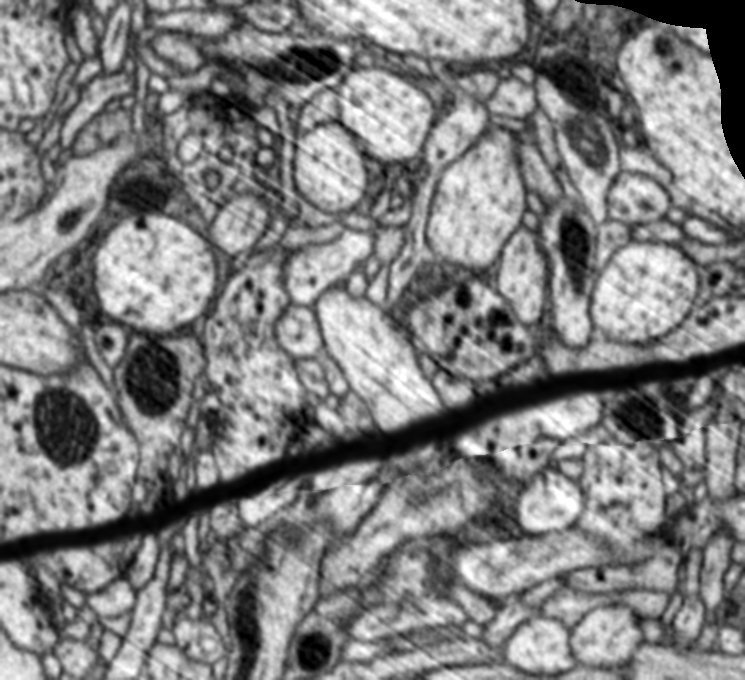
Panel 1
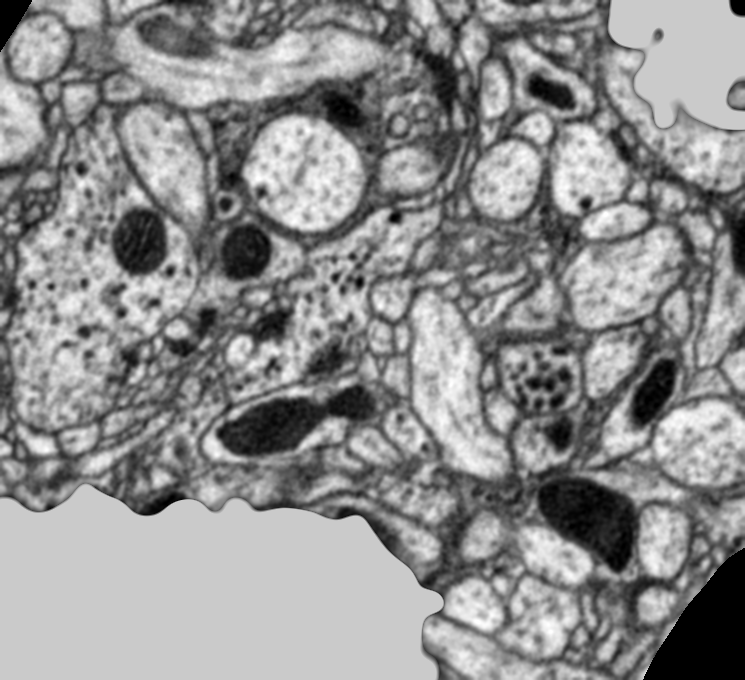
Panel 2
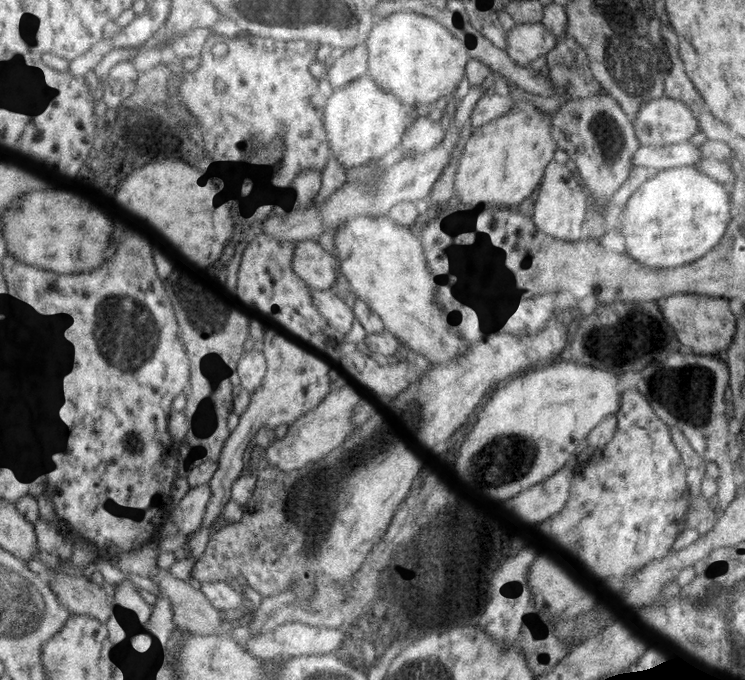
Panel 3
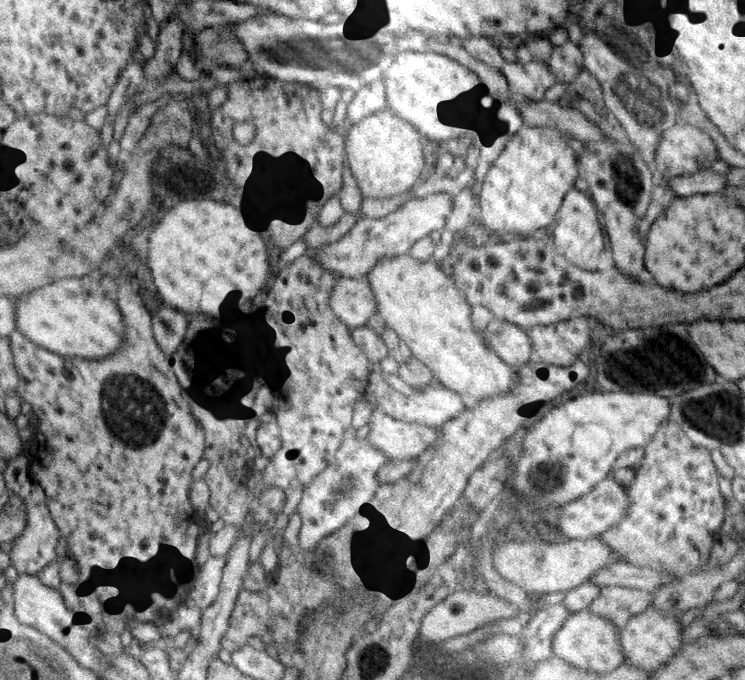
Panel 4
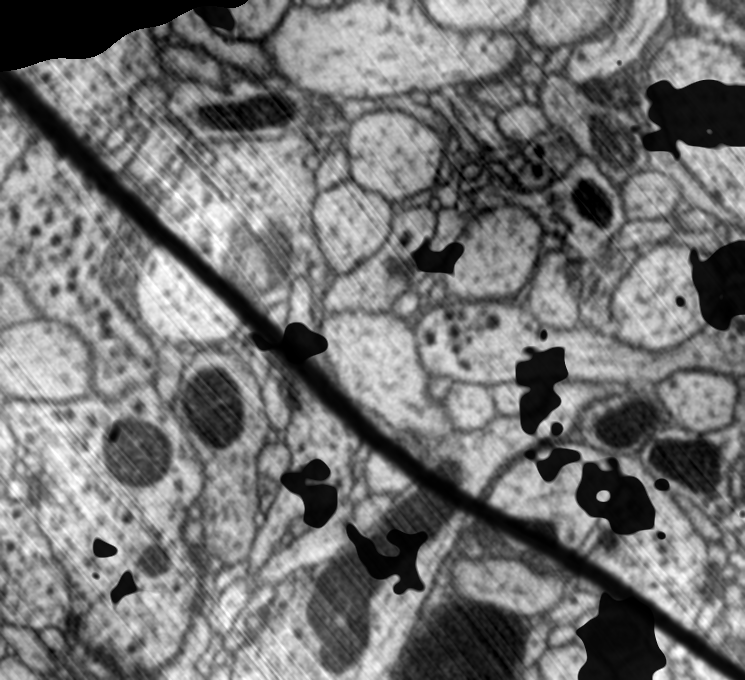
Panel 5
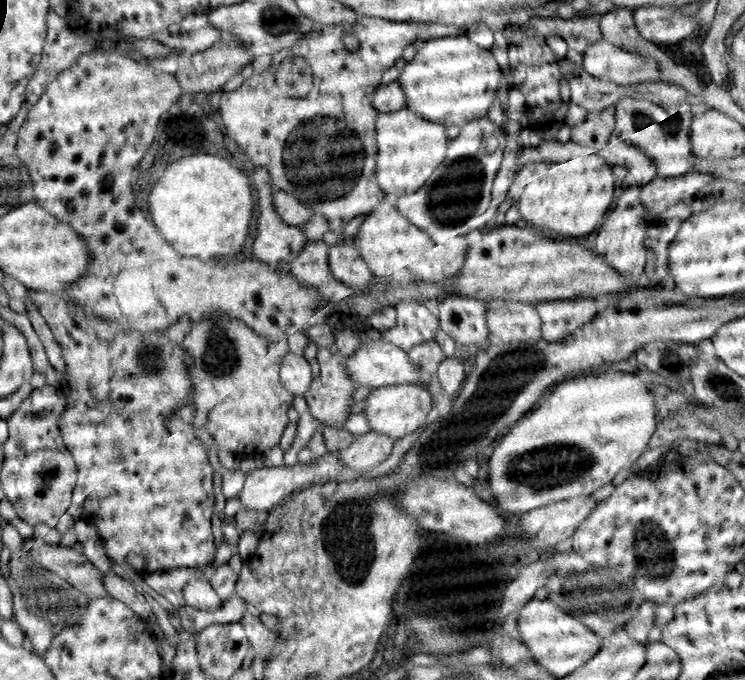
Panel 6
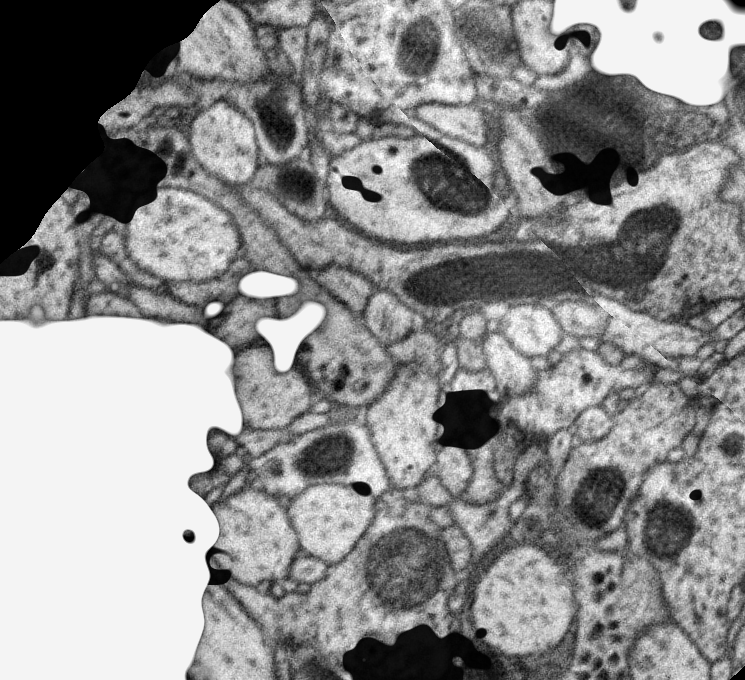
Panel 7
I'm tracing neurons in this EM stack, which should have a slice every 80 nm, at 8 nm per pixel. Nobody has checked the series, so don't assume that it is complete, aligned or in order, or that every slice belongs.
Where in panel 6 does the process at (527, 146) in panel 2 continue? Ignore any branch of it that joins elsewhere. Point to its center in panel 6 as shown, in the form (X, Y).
(410, 150)

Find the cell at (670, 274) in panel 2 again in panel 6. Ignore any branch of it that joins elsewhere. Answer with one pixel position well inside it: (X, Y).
(567, 192)

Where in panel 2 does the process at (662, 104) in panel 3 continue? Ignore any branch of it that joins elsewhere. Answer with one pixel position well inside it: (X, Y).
(744, 367)

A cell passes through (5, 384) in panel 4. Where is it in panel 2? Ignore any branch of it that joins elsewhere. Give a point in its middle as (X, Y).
(80, 101)

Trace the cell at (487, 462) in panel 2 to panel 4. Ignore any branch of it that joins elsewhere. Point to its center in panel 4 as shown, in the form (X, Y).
(419, 302)

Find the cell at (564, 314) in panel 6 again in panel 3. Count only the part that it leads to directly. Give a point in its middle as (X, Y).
(520, 317)

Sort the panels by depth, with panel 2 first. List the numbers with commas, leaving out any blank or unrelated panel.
2, 1, 4, 3, 5, 7, 6

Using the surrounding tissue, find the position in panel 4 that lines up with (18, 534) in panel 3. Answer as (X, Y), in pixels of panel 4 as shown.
(42, 607)

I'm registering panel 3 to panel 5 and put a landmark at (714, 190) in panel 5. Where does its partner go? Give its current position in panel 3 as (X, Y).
(722, 120)

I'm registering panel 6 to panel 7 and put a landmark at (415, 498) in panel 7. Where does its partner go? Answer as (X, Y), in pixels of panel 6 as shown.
(363, 217)

